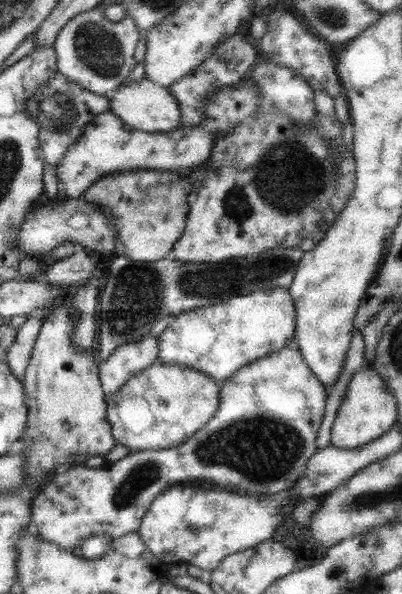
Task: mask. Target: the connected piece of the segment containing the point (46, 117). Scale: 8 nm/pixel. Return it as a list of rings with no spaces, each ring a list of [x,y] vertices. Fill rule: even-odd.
[[[57,71],[48,82],[46,86],[42,86],[32,100],[27,102],[27,112],[30,117],[36,121],[39,127],[38,139],[41,145],[42,153],[44,154],[45,163],[52,165],[57,171],[57,167],[61,159],[65,156],[65,151],[72,145],[85,130],[85,125],[89,124],[98,114],[110,112],[110,97],[102,96],[92,91],[83,89],[80,85],[68,80],[65,75]]]

